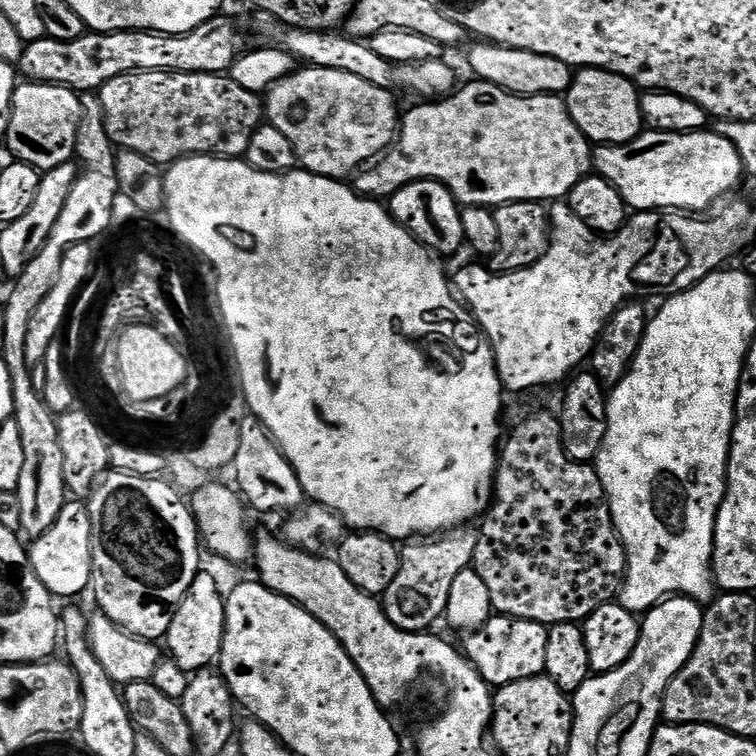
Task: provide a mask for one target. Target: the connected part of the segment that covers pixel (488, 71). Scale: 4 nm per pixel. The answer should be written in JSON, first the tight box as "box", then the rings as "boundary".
{"box":[468,42,574,96],"boundary":[[[476,42],[469,54],[468,62],[477,79],[497,85],[520,96],[563,95],[572,85],[574,70],[571,65],[549,55],[534,54],[533,51],[507,48],[504,45]]]}

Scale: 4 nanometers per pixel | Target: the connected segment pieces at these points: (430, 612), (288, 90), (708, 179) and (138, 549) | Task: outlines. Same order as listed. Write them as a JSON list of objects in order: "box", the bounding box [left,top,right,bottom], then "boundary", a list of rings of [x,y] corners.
[{"box":[382,526,479,632],"boundary":[[[472,526],[450,528],[439,538],[416,538],[400,548],[400,569],[384,592],[382,603],[386,618],[407,632],[427,632],[447,610],[450,586],[462,570],[471,568],[479,531]]]},{"box":[263,66,398,181],"boundary":[[[300,66],[268,89],[263,105],[267,123],[286,134],[297,165],[303,171],[343,181],[392,147],[398,131],[398,112],[396,116],[396,100],[392,95],[389,89],[374,86],[374,82],[366,82],[366,78],[357,78],[355,74],[346,74],[346,70]]]},{"box":[594,130,745,214],"boundary":[[[644,130],[625,144],[599,145],[594,152],[594,168],[602,179],[620,191],[629,209],[636,212],[683,210],[688,214],[703,213],[703,208],[711,209],[732,194],[727,192],[734,191],[740,184],[740,176],[745,175],[744,163],[734,146],[714,130]]]},{"box":[87,471,202,642],"boundary":[[[109,471],[92,489],[91,496],[87,497],[88,513],[90,514],[90,526],[92,527],[92,582],[90,585],[90,596],[96,599],[99,611],[110,622],[114,622],[119,628],[125,628],[132,636],[137,636],[143,640],[160,642],[167,637],[170,630],[170,622],[174,622],[174,614],[186,598],[190,586],[194,582],[196,573],[201,571],[200,552],[202,553],[202,541],[198,535],[196,520],[192,516],[192,510],[187,499],[184,500],[164,481],[164,478],[155,476],[132,476],[129,472]]]}]

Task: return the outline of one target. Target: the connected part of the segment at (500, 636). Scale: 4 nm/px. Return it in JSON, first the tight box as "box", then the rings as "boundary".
{"box":[462,614,548,686],"boundary":[[[492,614],[480,628],[463,637],[462,651],[489,686],[518,682],[522,678],[545,675],[548,631],[538,622]]]}

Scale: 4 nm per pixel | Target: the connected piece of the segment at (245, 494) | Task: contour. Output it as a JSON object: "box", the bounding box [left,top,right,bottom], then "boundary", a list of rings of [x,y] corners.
{"box":[230,414,306,514],"boundary":[[[251,414],[246,418],[246,422],[242,422],[238,454],[230,468],[231,471],[236,471],[235,487],[249,509],[288,514],[305,507],[306,497],[298,482],[298,474],[294,474],[294,466],[290,466],[272,435],[264,429],[264,423]]]}

